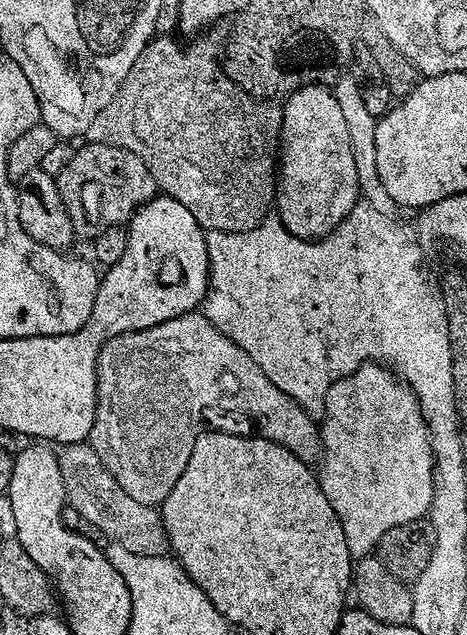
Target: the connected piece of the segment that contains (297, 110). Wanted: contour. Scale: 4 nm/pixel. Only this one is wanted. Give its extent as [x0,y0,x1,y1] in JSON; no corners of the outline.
[274,86,359,241]

